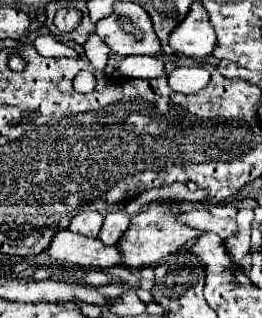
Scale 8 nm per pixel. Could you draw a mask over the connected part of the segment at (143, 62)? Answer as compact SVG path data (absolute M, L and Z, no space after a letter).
M123 57L119 63L119 71L125 77L141 77L141 79L153 79L161 75L163 61L159 57Z

